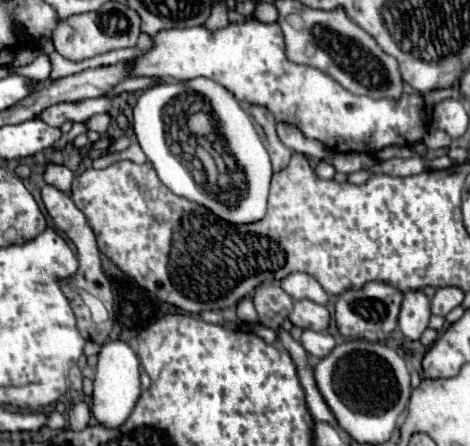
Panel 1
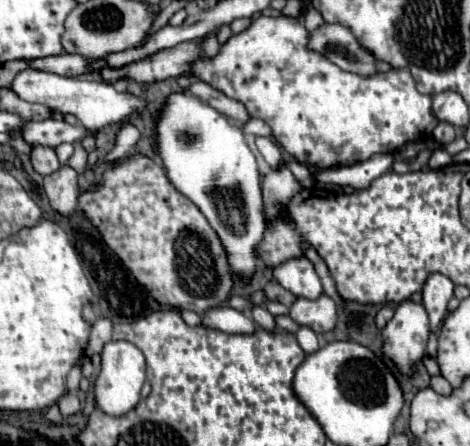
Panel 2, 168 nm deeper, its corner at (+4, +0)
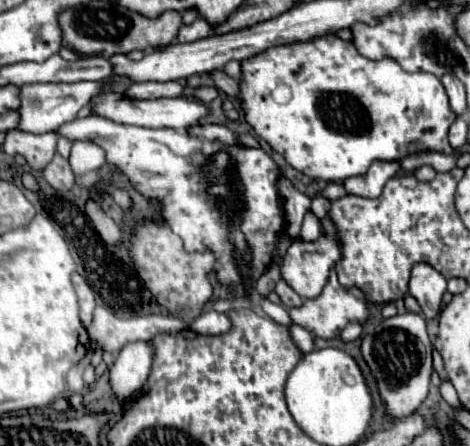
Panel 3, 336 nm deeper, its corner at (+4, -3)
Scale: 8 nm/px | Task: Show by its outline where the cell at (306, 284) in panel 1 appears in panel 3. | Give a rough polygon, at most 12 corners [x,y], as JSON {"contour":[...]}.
{"contour":[[316,197],[314,243],[296,239],[282,277],[300,297],[318,297],[340,261],[330,199]]}

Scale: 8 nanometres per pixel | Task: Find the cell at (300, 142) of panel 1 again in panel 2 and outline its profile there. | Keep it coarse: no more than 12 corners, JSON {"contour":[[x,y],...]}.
{"contour":[[258,118],[248,120],[242,128],[254,136],[272,136],[270,126]]}

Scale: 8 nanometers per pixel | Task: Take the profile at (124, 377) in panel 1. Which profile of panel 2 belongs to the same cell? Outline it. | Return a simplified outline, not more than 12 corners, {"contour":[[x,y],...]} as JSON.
{"contour":[[132,342],[104,346],[96,406],[124,416],[140,400],[144,354]]}

